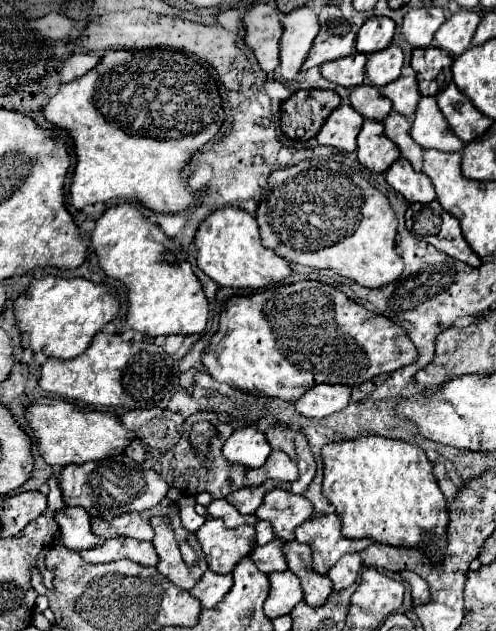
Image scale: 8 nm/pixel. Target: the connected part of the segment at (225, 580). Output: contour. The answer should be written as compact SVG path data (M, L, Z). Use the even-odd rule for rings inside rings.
M205 571L197 585L191 589L191 595L199 599L201 607L215 607L233 587L233 575L217 575L213 571Z

